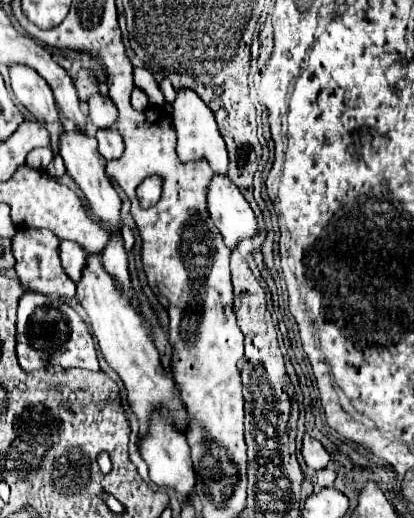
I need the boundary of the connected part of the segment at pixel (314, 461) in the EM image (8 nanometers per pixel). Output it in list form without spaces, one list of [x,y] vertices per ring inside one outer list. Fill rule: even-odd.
[[[308,434],[304,436],[302,456],[304,456],[308,468],[312,468],[312,470],[322,470],[322,468],[326,468],[330,464],[330,454],[324,450],[324,446],[318,440],[310,438]]]

